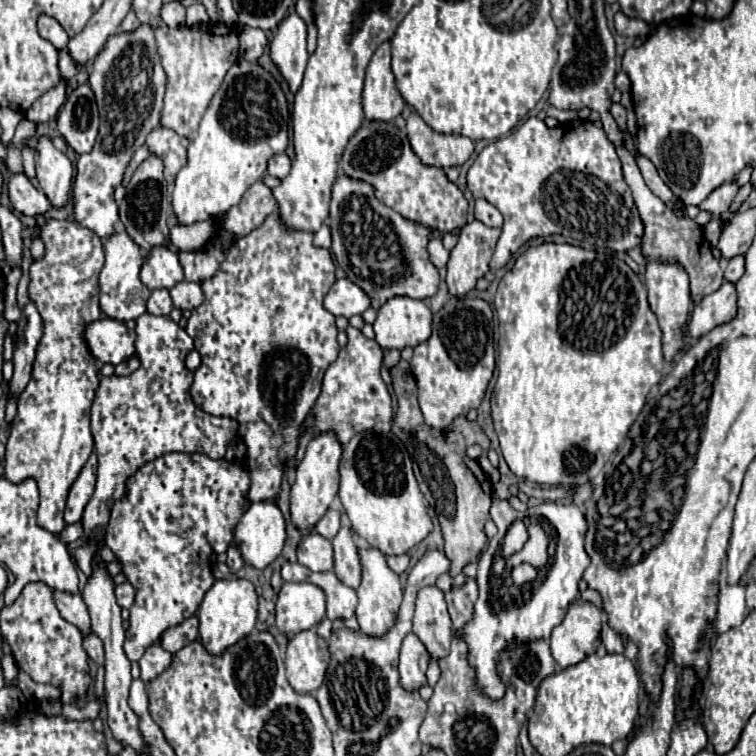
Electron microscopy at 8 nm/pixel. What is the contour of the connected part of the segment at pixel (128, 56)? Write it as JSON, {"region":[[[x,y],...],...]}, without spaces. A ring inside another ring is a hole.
{"region":[[[140,24],[132,32],[110,36],[92,62],[90,88],[94,90],[100,112],[100,132],[92,152],[82,154],[76,162],[76,178],[72,186],[74,222],[90,228],[100,238],[110,238],[114,234],[114,224],[118,222],[114,188],[122,182],[134,150],[142,146],[152,128],[160,124],[160,112],[164,106],[166,72],[156,50],[154,28],[150,24]]]}

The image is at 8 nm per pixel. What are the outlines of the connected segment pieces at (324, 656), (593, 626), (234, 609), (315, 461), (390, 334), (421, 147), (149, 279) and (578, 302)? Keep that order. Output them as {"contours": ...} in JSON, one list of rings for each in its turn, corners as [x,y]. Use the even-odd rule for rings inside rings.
{"contours":[[[[302,630],[290,638],[286,648],[286,678],[296,692],[314,694],[324,682],[328,662],[328,644],[314,630]]],[[[576,600],[568,606],[564,620],[552,630],[550,650],[560,668],[582,660],[586,652],[594,652],[598,646],[602,628],[602,614],[592,602]]],[[[224,578],[216,580],[212,588],[206,592],[200,608],[200,642],[210,654],[224,652],[230,644],[236,644],[242,636],[248,636],[256,624],[256,610],[258,610],[258,596],[254,584],[244,578]]],[[[320,432],[316,434],[304,454],[304,460],[296,468],[296,480],[292,484],[290,492],[290,510],[292,510],[292,520],[294,524],[304,532],[312,530],[312,526],[324,516],[328,510],[332,498],[338,494],[338,464],[342,456],[342,446],[336,438],[334,432]]],[[[392,296],[378,310],[374,322],[376,342],[384,348],[398,348],[420,344],[430,338],[432,312],[424,300],[414,300],[408,296]]],[[[412,112],[408,118],[408,140],[424,164],[440,168],[462,166],[474,152],[474,142],[470,138],[436,132],[418,112]]],[[[168,246],[152,248],[142,262],[140,280],[150,290],[154,288],[172,288],[174,284],[184,280],[182,266],[178,262],[178,254],[172,252]]],[[[540,244],[528,248],[518,256],[514,266],[506,272],[506,276],[498,284],[498,292],[494,298],[494,308],[500,322],[500,340],[498,340],[498,380],[492,394],[492,418],[494,428],[500,440],[500,450],[504,454],[506,464],[518,478],[526,478],[536,484],[554,484],[554,486],[582,486],[594,480],[606,460],[618,450],[620,442],[626,438],[630,424],[640,414],[648,392],[662,378],[664,356],[662,356],[662,332],[654,312],[648,306],[646,286],[640,278],[630,270],[630,266],[618,258],[606,258],[594,250],[584,250],[570,244]]]]}

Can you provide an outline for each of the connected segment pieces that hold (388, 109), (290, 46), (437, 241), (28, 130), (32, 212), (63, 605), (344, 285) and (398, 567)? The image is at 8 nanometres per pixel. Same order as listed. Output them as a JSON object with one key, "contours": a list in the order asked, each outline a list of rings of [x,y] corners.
{"contours":[[[[382,42],[366,70],[362,104],[366,120],[394,120],[404,108],[404,98],[396,88],[396,78],[390,66],[390,42]]],[[[296,12],[288,14],[286,20],[282,20],[278,26],[278,32],[270,42],[270,56],[290,84],[290,90],[296,92],[302,84],[304,68],[308,62],[306,22]]],[[[430,236],[430,240],[428,240],[428,254],[430,254],[430,262],[436,268],[444,268],[446,260],[450,258],[450,252],[442,246],[442,238],[438,238],[438,236]]],[[[22,120],[22,122],[18,124],[16,134],[14,134],[14,140],[12,140],[14,148],[20,148],[20,146],[22,146],[34,132],[36,132],[36,124],[30,124],[28,120]]],[[[12,174],[8,182],[8,194],[12,208],[22,212],[24,216],[38,216],[52,208],[52,202],[48,196],[34,188],[34,184],[24,174]]],[[[52,590],[54,596],[54,604],[60,612],[60,616],[64,620],[68,620],[70,624],[74,624],[82,634],[90,632],[90,616],[88,616],[88,608],[82,600],[80,594],[70,594],[70,592],[60,592],[60,590]]],[[[348,278],[336,280],[324,298],[324,308],[334,316],[350,318],[354,314],[362,314],[368,306],[370,298],[366,296],[366,292]]],[[[402,554],[402,556],[388,556],[386,560],[388,560],[388,564],[390,564],[390,568],[392,568],[394,572],[402,574],[402,572],[408,568],[410,556],[408,556],[408,554]]]]}

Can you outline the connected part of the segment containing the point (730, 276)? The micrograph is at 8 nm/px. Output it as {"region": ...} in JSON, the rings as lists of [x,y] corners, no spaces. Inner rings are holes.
{"region":[[[734,256],[728,260],[728,266],[724,270],[724,278],[728,282],[736,282],[744,274],[744,256]]]}

